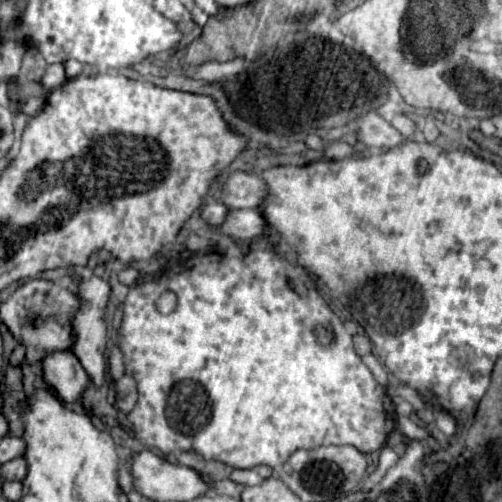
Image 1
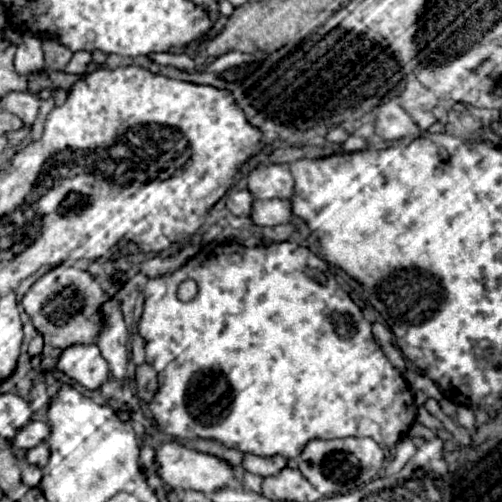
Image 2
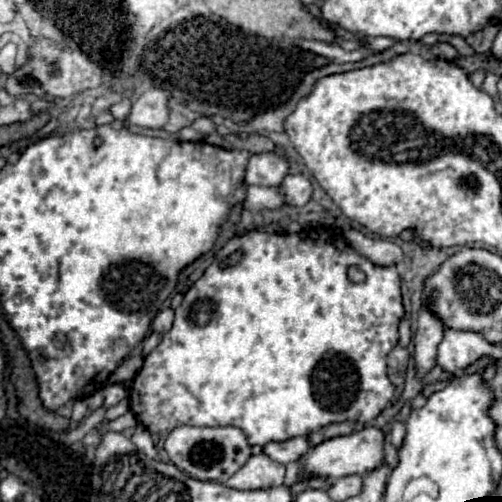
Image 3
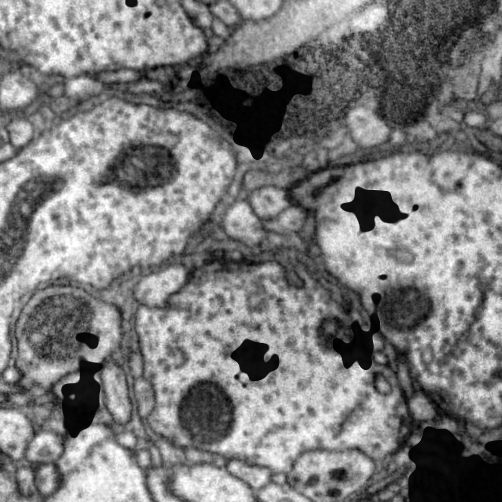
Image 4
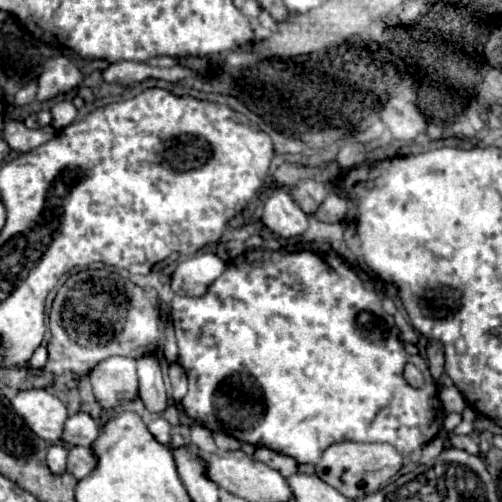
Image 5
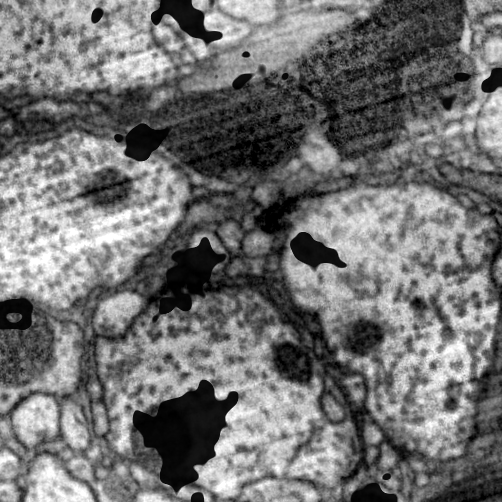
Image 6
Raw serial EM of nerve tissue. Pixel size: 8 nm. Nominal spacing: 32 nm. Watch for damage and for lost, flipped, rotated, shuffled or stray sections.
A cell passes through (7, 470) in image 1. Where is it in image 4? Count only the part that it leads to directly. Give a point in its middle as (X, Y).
(47, 477)

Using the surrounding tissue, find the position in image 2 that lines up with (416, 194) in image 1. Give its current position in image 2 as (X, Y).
(437, 185)

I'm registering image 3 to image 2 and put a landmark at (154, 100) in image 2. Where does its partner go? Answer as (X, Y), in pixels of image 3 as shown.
(384, 84)

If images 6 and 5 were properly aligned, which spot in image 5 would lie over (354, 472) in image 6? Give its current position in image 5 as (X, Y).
(433, 437)

